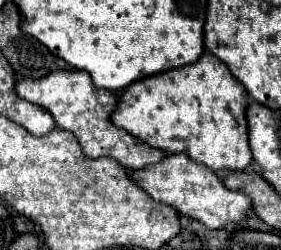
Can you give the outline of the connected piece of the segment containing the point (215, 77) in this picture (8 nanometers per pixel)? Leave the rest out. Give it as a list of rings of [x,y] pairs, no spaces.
[[[205,52],[193,64],[159,72],[155,76],[147,76],[127,86],[119,96],[119,102],[115,106],[117,110],[113,110],[111,114],[111,122],[153,148],[165,152],[185,152],[189,154],[189,158],[193,158],[199,164],[205,164],[211,170],[229,170],[229,172],[245,170],[253,158],[251,148],[247,144],[247,120],[245,120],[249,100],[243,90],[245,88],[231,76],[229,68],[225,68],[225,64],[217,56]]]

